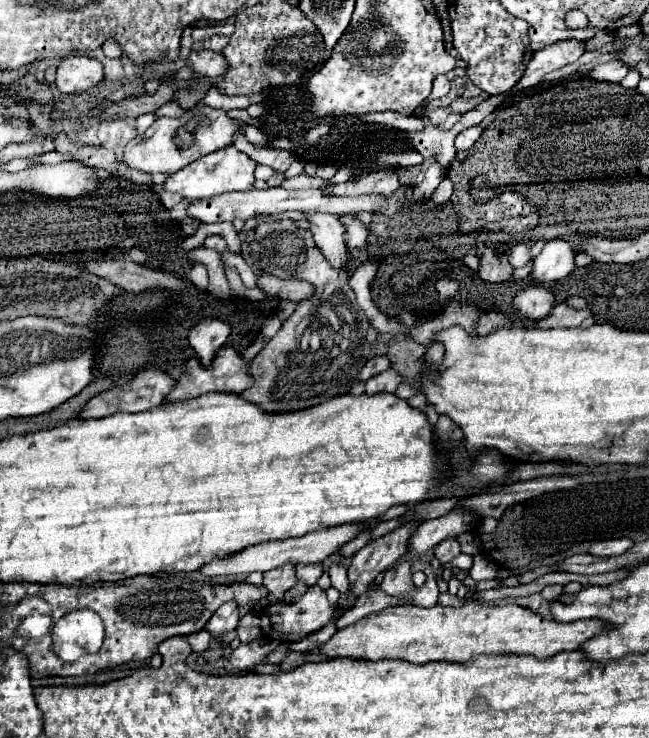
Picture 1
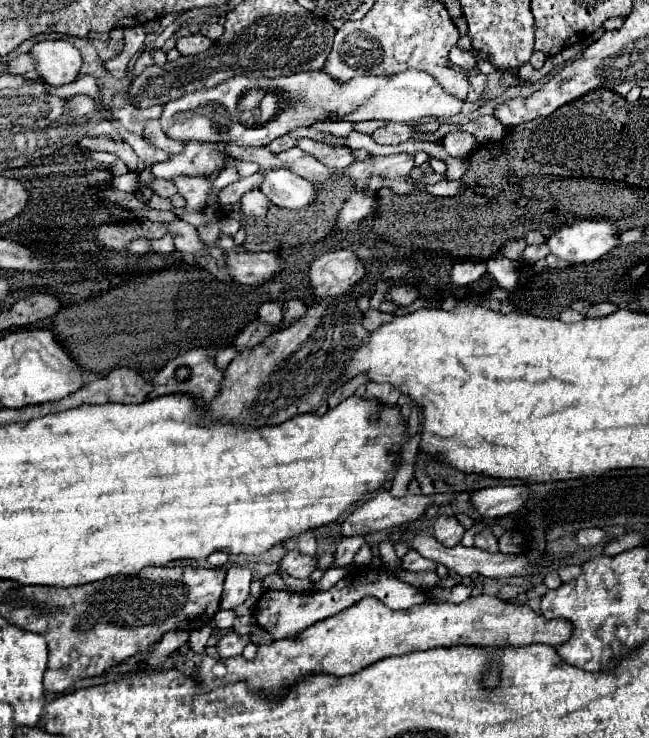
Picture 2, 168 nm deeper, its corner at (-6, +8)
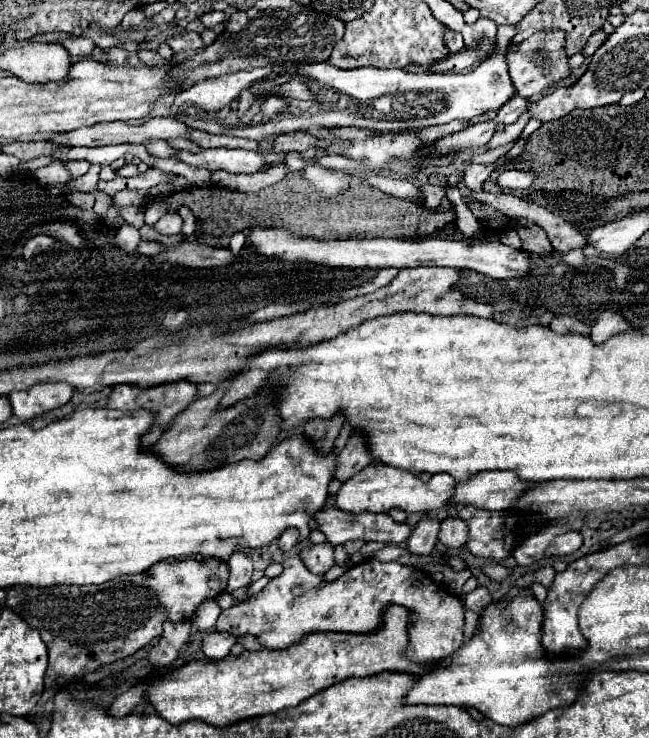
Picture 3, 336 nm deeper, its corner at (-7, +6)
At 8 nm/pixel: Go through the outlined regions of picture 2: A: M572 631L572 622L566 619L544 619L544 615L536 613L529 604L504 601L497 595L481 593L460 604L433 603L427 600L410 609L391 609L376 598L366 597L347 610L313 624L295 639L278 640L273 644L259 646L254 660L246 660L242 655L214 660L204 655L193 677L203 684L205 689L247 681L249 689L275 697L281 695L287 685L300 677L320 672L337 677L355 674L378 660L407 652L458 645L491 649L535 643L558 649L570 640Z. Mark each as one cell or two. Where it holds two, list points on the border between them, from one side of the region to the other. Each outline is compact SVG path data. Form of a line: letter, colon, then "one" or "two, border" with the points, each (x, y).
A: one

